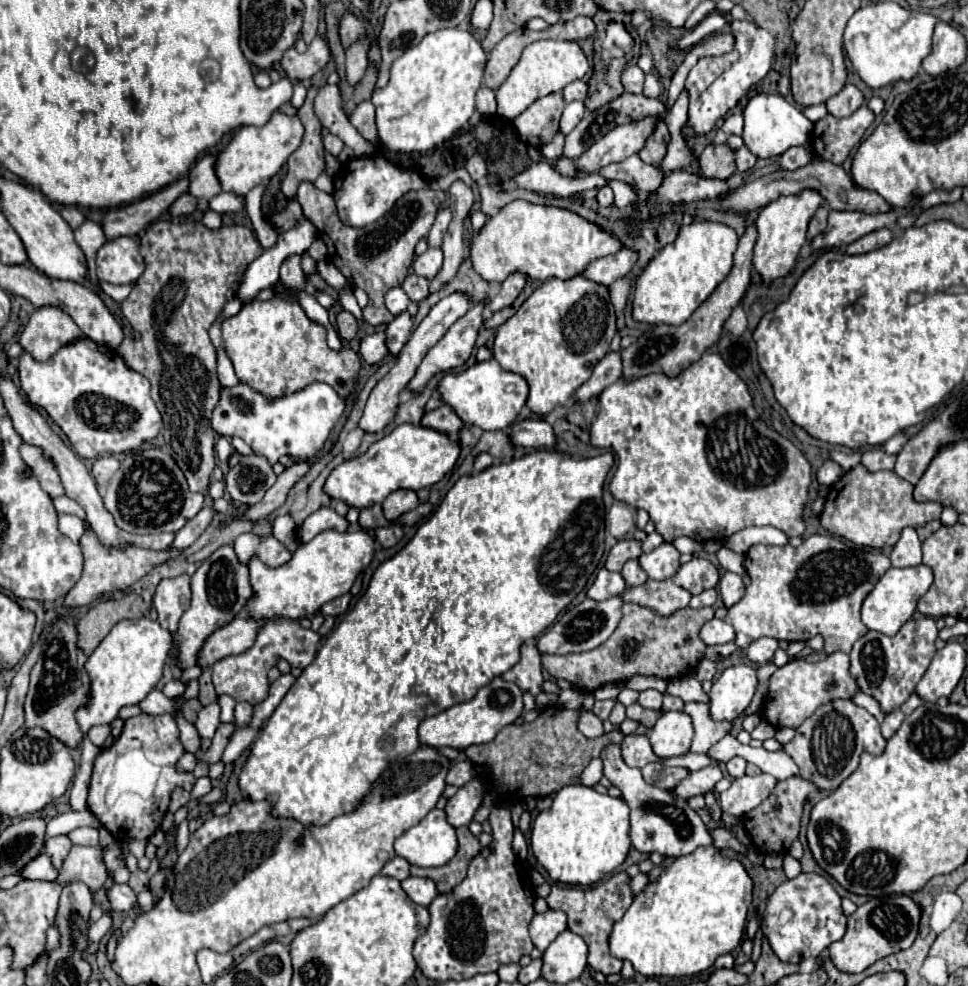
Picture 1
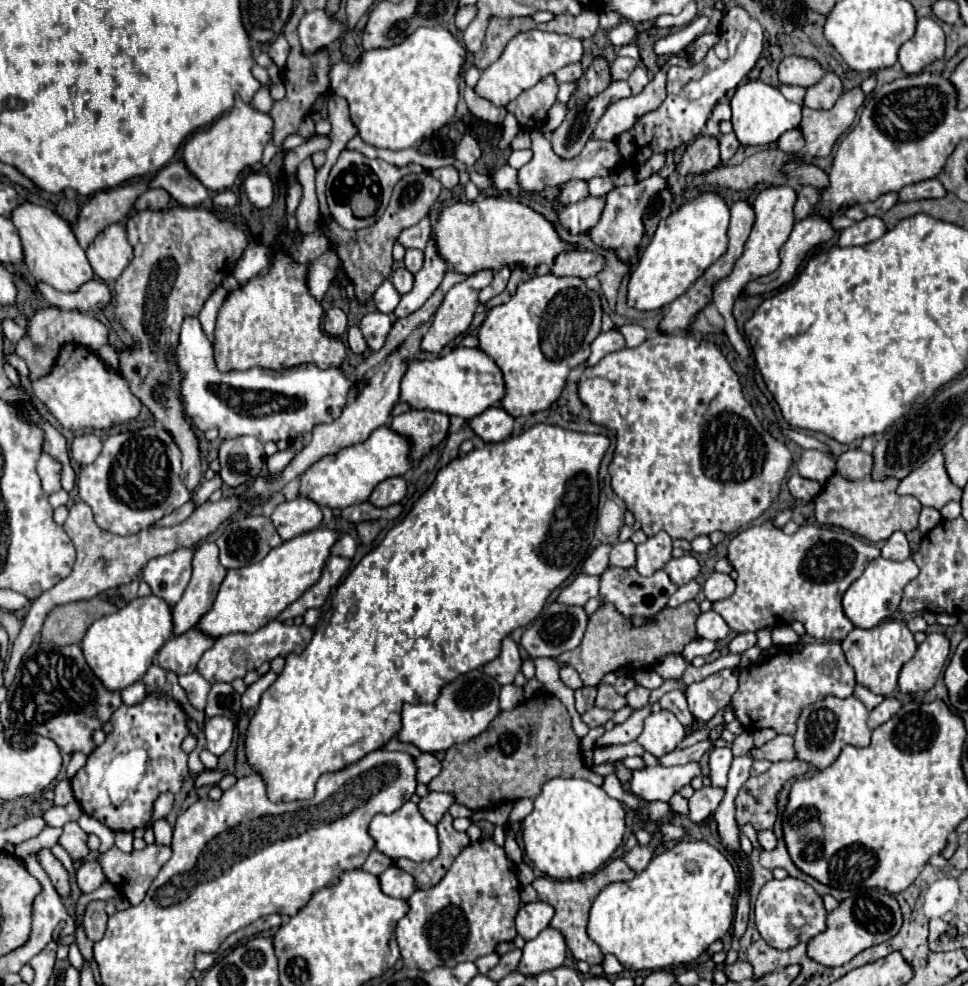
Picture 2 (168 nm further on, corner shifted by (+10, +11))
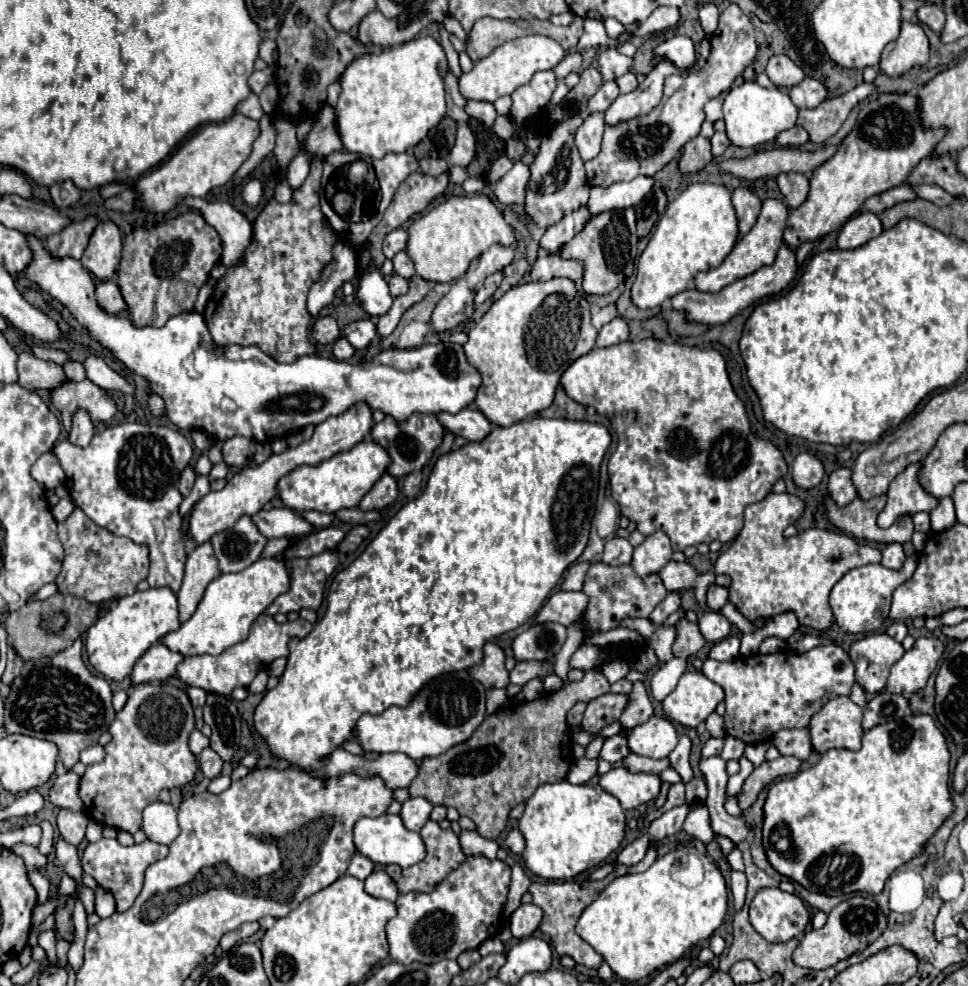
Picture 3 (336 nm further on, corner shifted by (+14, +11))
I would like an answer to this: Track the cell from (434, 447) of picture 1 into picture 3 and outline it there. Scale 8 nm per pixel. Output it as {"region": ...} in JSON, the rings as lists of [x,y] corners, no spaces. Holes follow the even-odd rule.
{"region":[[[366,438],[360,444],[356,444],[348,452],[340,452],[334,458],[322,462],[320,466],[300,466],[288,476],[284,476],[278,482],[278,492],[282,502],[296,510],[316,510],[316,512],[338,512],[342,508],[354,508],[360,504],[364,494],[374,486],[376,480],[380,480],[382,474],[386,474],[388,464],[392,464],[392,458],[380,444]]]}

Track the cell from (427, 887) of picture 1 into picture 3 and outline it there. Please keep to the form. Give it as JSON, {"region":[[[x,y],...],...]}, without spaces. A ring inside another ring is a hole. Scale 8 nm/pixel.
{"region":[[[374,870],[366,878],[366,892],[374,898],[384,898],[390,902],[394,902],[398,896],[398,888],[396,888],[394,880],[384,870]]]}

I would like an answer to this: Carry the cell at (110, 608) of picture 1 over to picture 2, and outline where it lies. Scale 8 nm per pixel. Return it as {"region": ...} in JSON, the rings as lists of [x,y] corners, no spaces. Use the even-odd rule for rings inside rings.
{"region":[[[92,598],[84,602],[70,602],[62,604],[50,610],[46,616],[40,640],[54,646],[70,646],[82,642],[86,630],[96,618],[102,618],[106,614],[112,614],[116,606],[108,604],[102,598]]]}

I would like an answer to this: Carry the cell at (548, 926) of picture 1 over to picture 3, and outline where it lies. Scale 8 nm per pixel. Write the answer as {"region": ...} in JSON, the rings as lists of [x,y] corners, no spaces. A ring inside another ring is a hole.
{"region":[[[520,904],[518,910],[512,914],[512,936],[514,938],[528,938],[538,928],[544,912],[536,904]]]}

